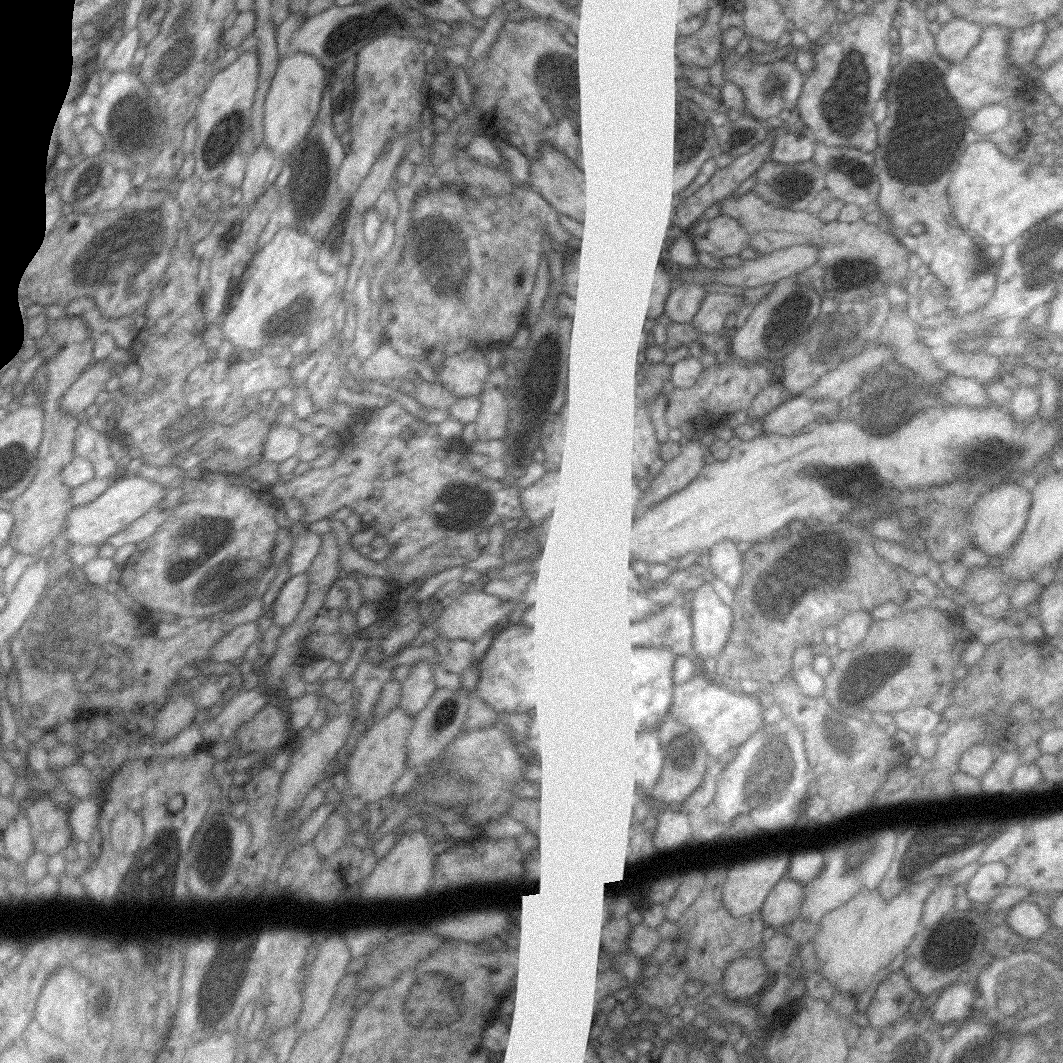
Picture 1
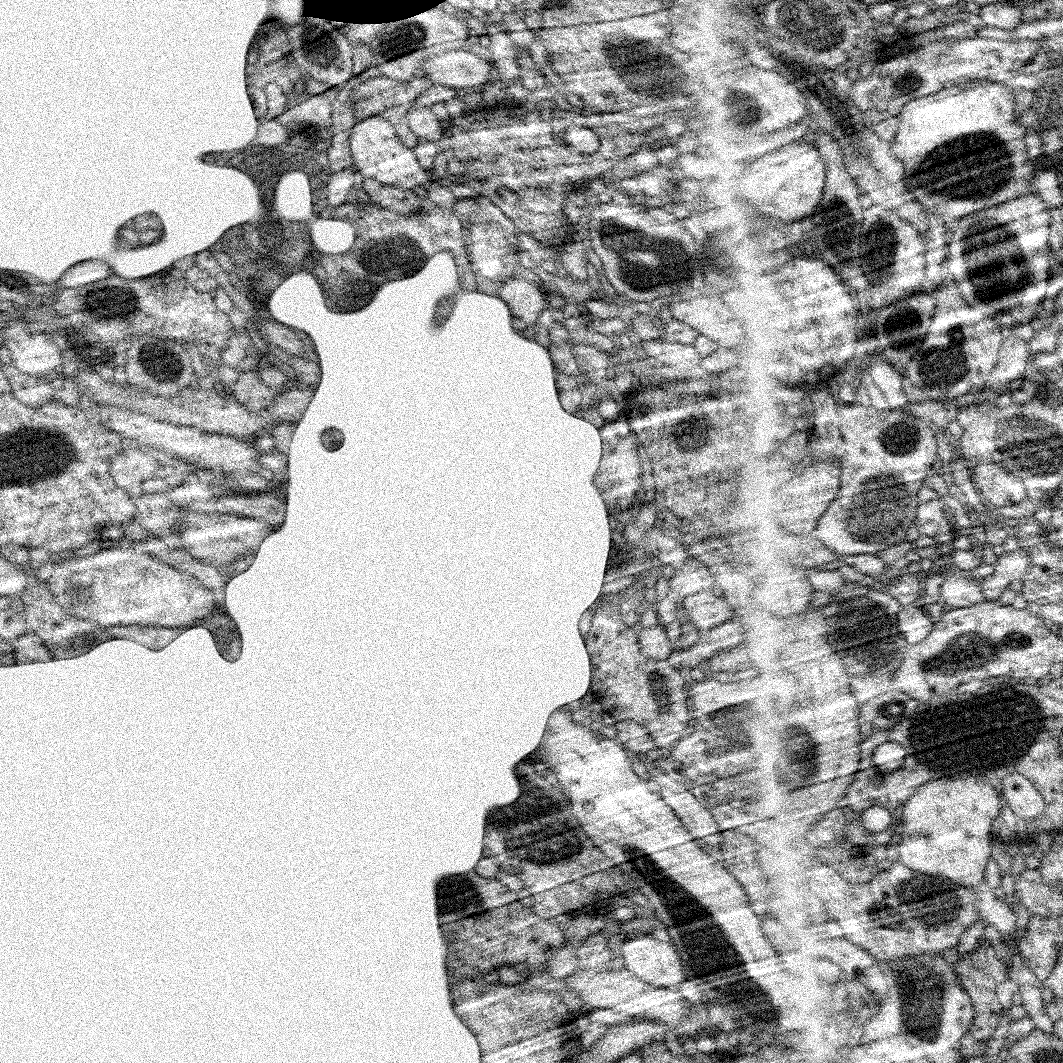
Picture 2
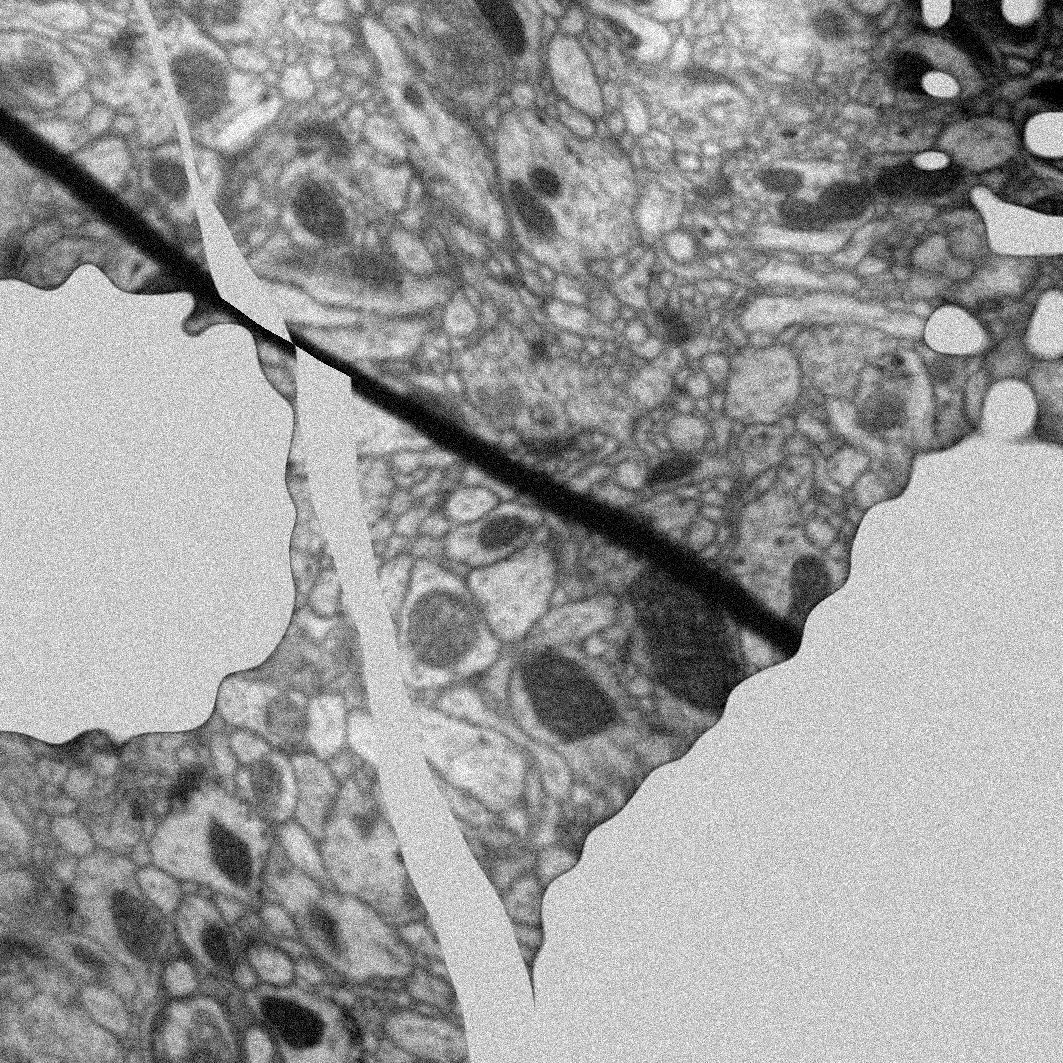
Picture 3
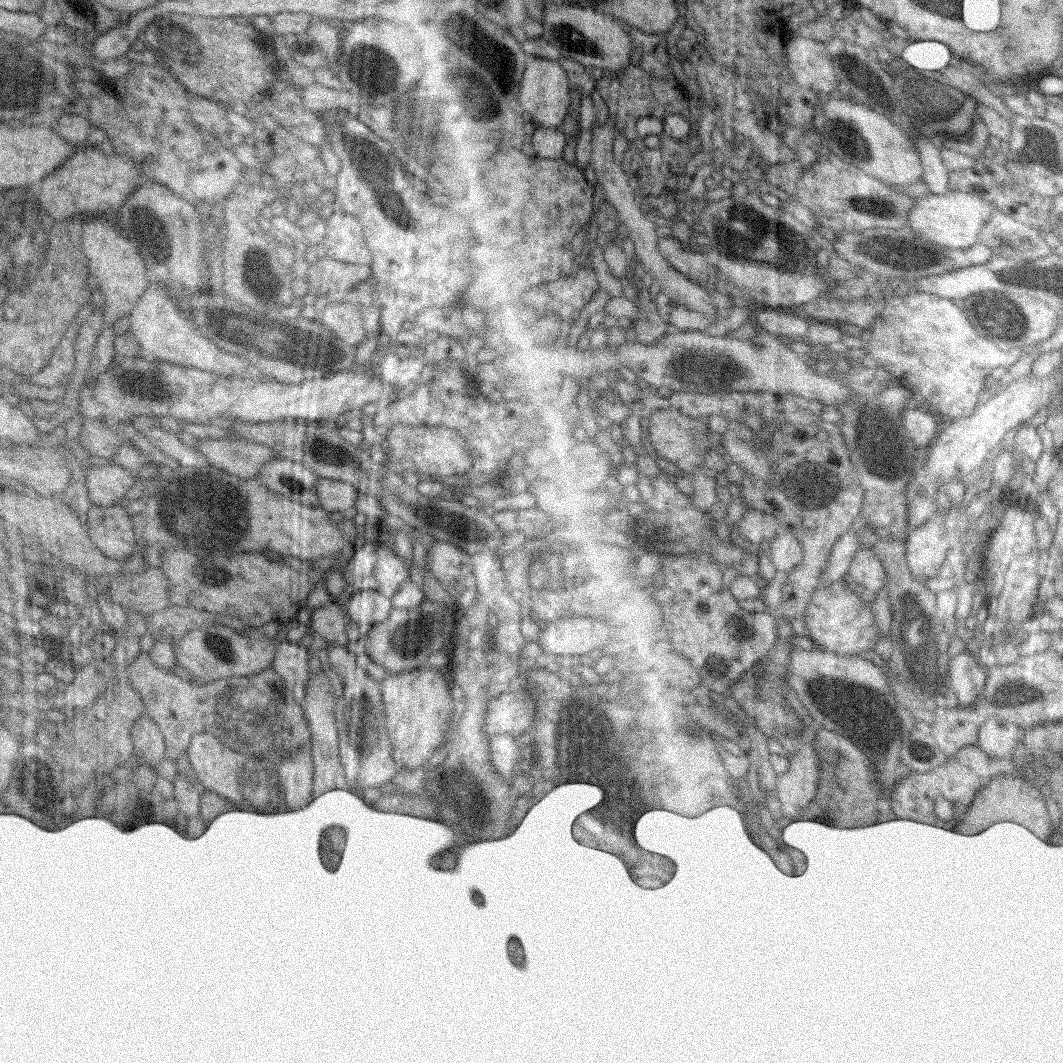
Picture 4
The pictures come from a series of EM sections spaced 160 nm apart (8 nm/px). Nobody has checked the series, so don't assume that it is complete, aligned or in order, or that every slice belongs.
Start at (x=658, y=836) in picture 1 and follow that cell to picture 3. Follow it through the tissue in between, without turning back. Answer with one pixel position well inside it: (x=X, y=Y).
(x=394, y=576)

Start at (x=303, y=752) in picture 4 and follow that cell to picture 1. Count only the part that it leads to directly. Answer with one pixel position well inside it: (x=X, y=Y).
(x=856, y=852)

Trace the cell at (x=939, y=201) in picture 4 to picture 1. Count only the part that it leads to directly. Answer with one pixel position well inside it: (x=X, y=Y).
(x=294, y=97)

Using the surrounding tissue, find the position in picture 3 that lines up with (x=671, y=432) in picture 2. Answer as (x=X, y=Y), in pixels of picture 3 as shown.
(x=829, y=340)

